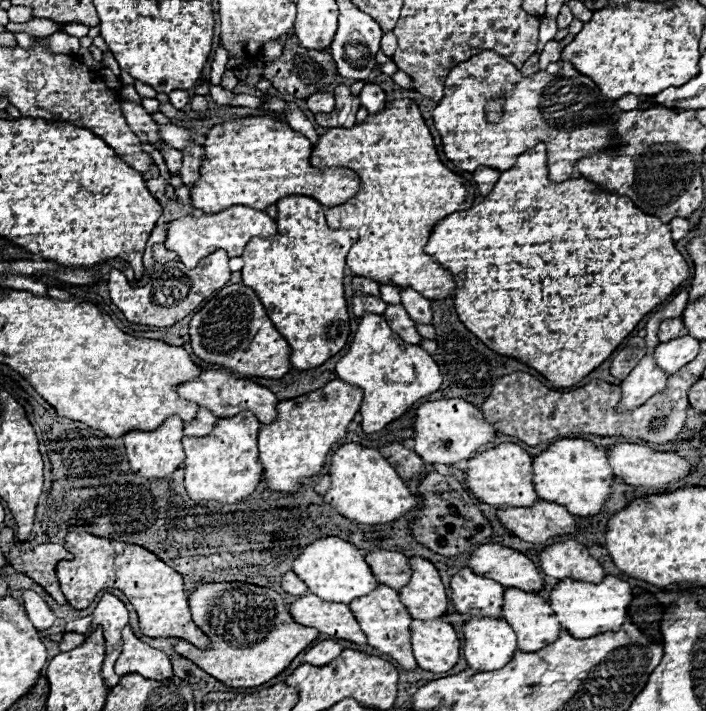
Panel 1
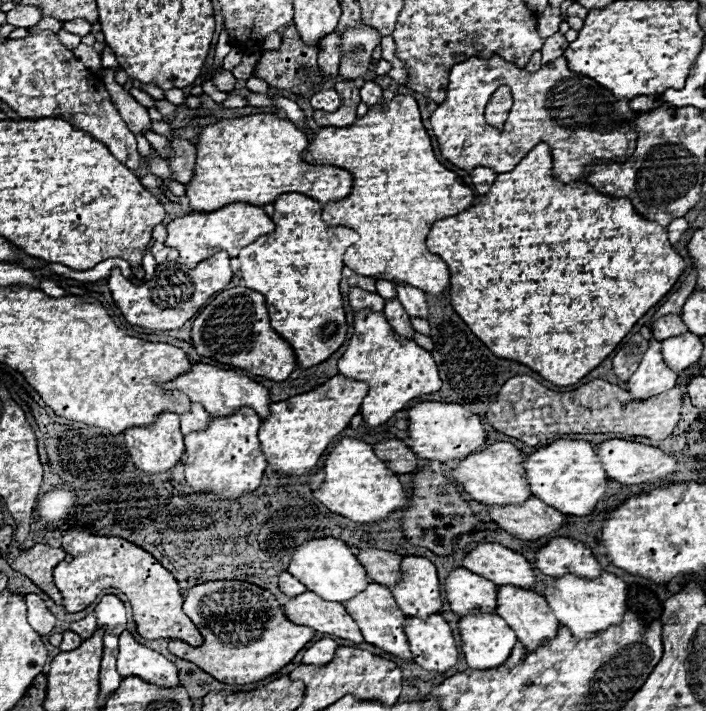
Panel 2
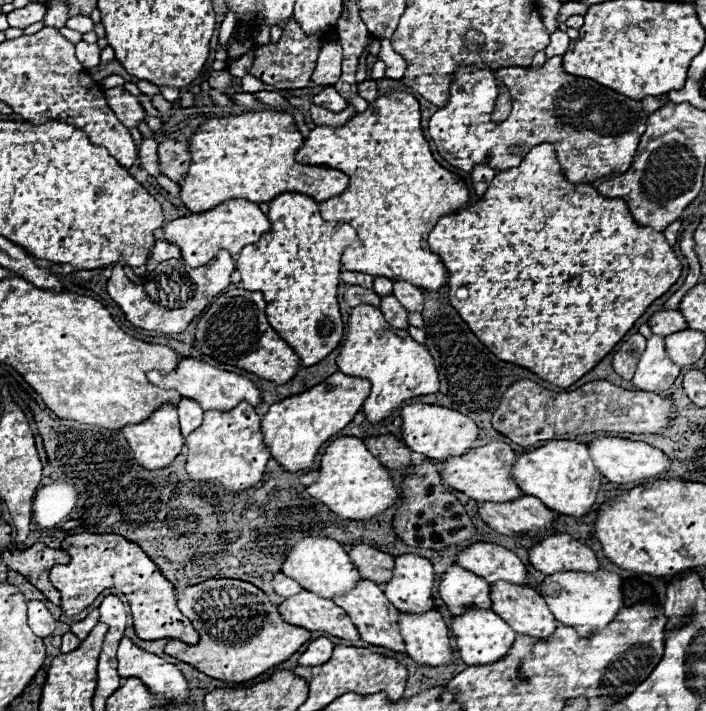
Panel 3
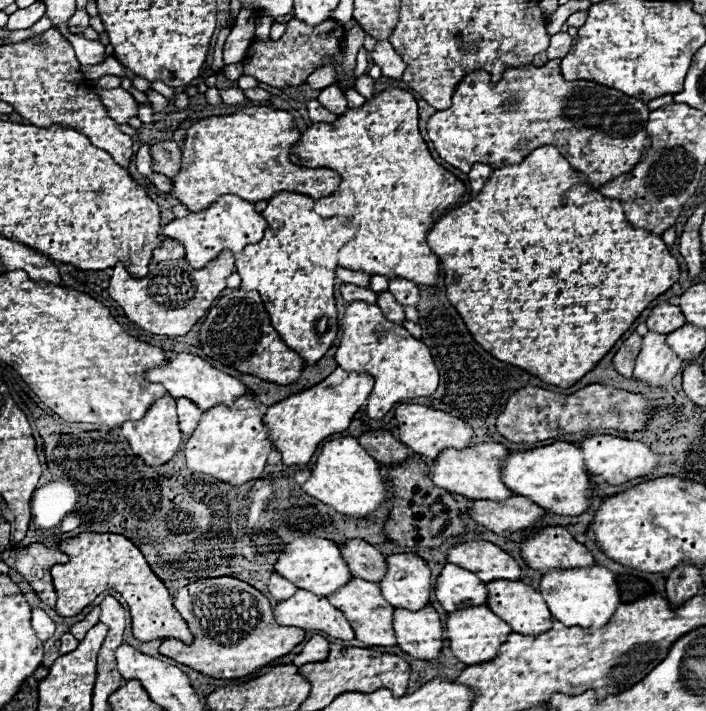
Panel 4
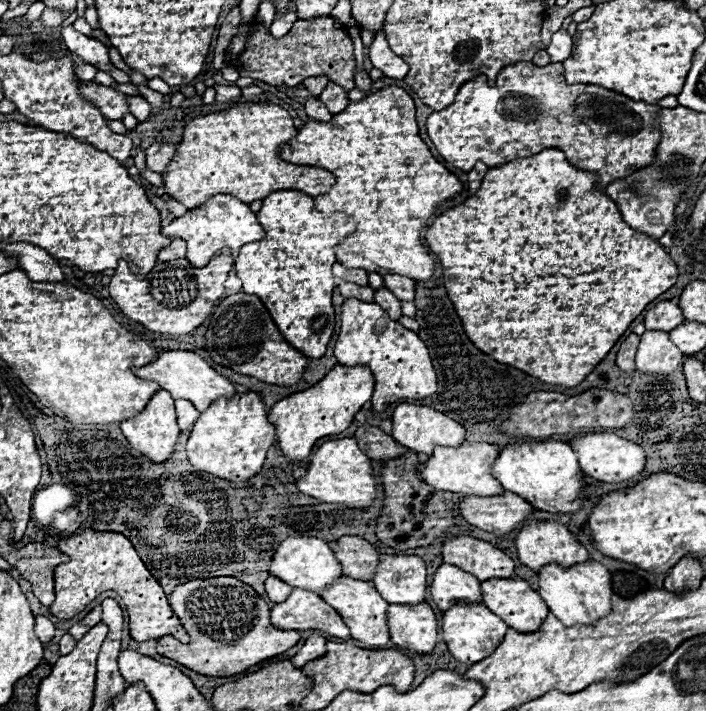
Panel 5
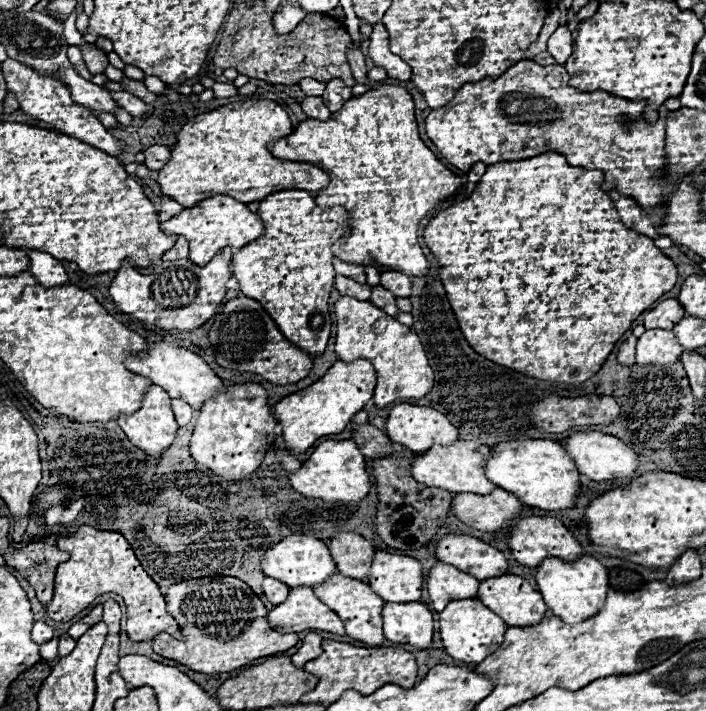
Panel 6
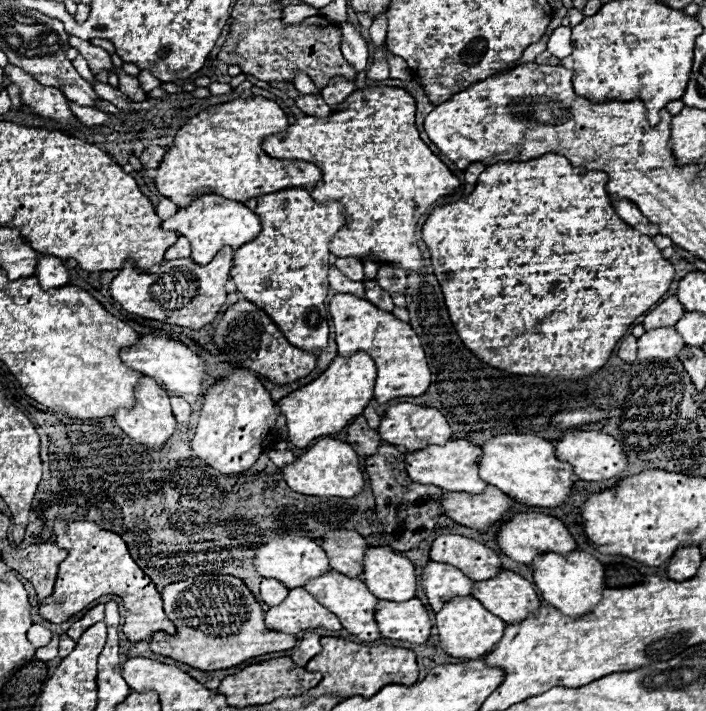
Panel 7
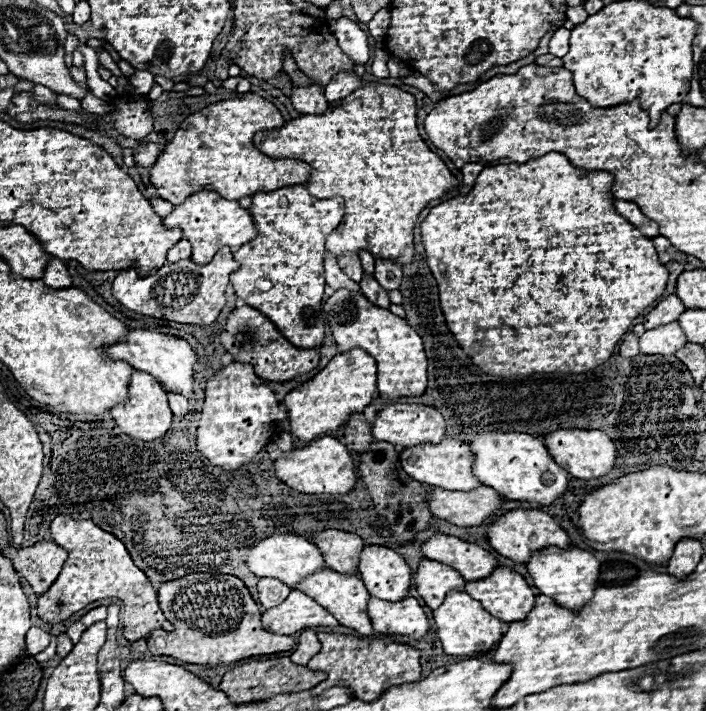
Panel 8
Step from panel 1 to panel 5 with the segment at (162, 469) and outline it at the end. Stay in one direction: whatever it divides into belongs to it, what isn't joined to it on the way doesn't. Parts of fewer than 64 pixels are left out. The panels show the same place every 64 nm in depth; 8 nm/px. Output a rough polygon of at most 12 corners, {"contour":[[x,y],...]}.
{"contour":[[158,390],[138,416],[120,422],[152,462],[172,454],[180,428],[174,400]]}

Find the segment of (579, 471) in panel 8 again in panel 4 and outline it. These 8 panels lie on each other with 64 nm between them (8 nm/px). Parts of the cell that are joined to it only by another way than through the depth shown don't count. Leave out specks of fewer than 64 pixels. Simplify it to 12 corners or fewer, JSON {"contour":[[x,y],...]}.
{"contour":[[610,434],[588,436],[584,464],[608,484],[656,468],[646,444]]}

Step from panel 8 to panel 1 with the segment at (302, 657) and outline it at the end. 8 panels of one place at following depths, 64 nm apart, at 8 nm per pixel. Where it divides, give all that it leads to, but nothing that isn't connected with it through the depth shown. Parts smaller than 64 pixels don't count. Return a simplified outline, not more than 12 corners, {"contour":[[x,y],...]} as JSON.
{"contour":[[322,640],[304,654],[304,662],[326,666],[342,652],[332,640]]}

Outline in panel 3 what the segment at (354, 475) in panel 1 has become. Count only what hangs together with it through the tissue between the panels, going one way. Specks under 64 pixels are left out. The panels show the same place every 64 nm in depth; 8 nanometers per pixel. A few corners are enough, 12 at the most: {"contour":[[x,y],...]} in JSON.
{"contour":[[360,438],[334,440],[306,486],[338,516],[370,520],[398,500]]}

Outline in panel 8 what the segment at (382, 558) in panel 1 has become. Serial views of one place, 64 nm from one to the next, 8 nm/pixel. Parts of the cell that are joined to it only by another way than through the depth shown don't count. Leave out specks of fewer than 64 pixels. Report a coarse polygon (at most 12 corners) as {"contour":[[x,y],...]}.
{"contour":[[338,530],[314,544],[330,570],[354,574],[364,542]]}

